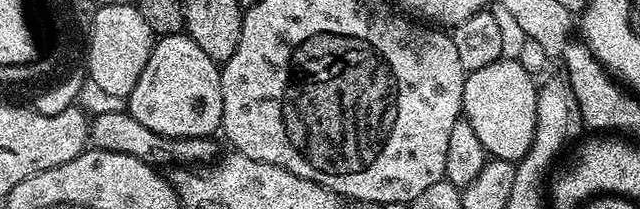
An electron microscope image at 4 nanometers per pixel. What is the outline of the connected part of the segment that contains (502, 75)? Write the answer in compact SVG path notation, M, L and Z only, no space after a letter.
M500 58L483 69L468 72L463 85L463 118L483 141L483 149L494 159L517 163L531 149L537 128L538 84L516 59Z

